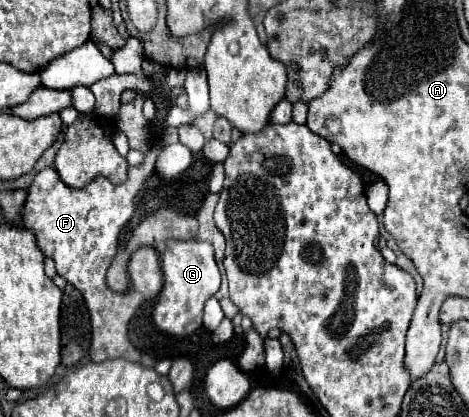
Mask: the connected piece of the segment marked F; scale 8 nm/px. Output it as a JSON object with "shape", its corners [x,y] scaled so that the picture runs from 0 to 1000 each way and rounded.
{"shape":[[[356,305],[345,321],[345,343],[328,350],[311,367],[311,384],[299,398],[281,398],[273,408],[273,432],[256,446],[230,436],[226,427],[200,427],[183,451],[162,456],[141,446],[119,408],[94,403],[77,417],[55,489],[47,499],[47,537],[55,552],[72,556],[77,585],[94,614],[119,628],[119,647],[132,667],[141,667],[158,691],[166,691],[188,729],[188,748],[196,763],[196,830],[192,859],[196,868],[222,868],[243,859],[269,859],[277,868],[299,868],[299,844],[273,815],[273,772],[311,715],[328,715],[345,671],[337,662],[311,667],[311,686],[294,691],[294,705],[273,700],[239,700],[226,686],[226,647],[239,633],[252,604],[252,571],[264,537],[286,513],[286,475],[294,456],[307,446],[311,427],[330,408],[333,379],[354,345],[382,341],[380,309]]]}

